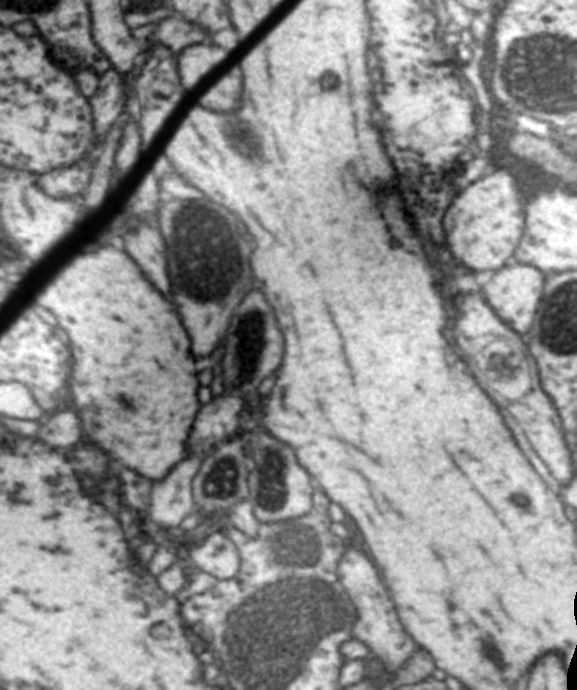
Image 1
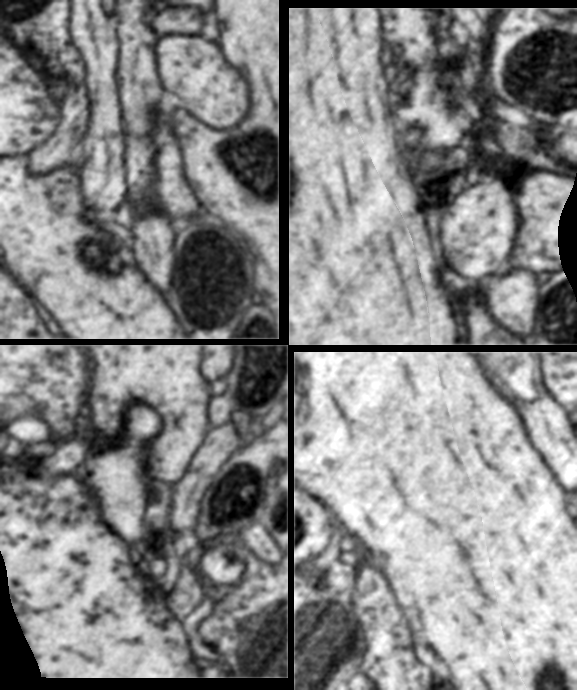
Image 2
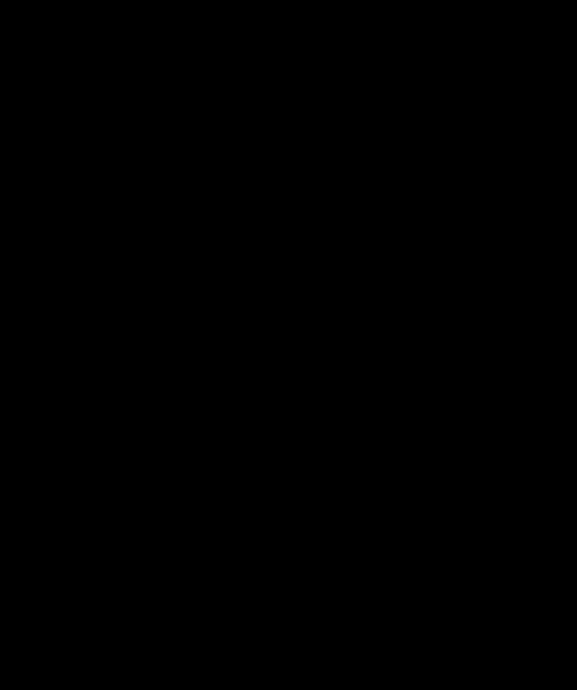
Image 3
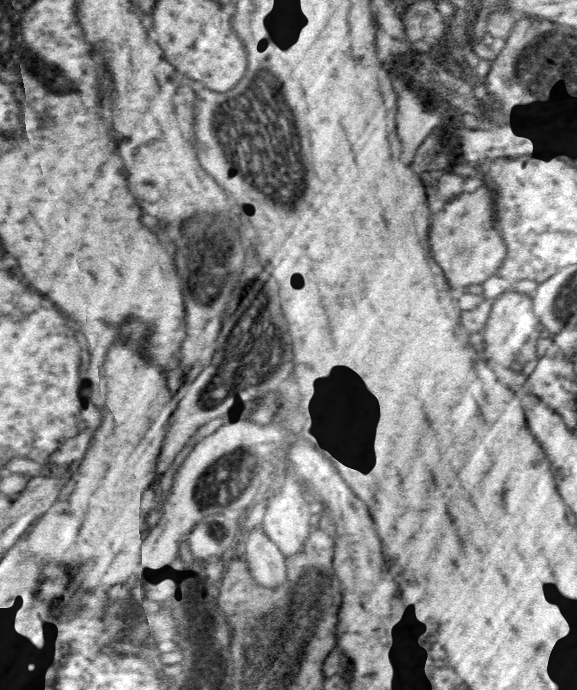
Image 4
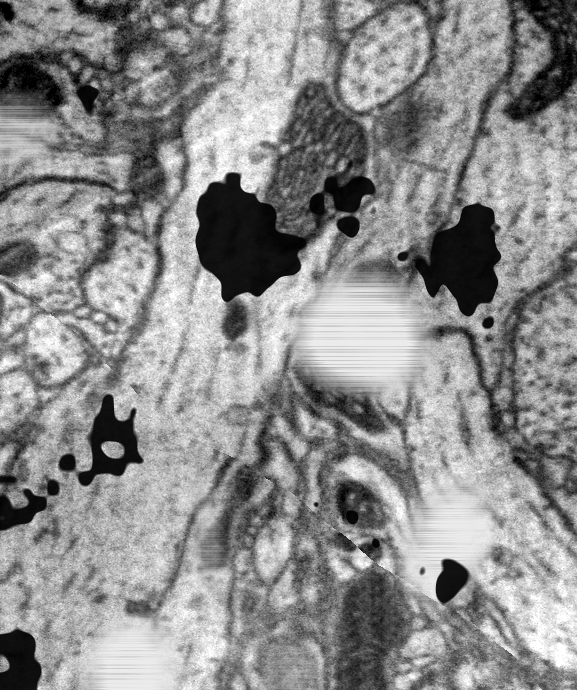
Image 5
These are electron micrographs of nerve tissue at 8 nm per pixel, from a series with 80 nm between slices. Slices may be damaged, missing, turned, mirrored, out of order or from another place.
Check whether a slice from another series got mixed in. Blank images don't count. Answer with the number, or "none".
none

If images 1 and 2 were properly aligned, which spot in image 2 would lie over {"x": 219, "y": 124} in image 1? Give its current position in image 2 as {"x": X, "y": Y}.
{"x": 228, "y": 148}

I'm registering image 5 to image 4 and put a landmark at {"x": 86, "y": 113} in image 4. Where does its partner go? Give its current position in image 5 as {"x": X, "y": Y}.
{"x": 495, "y": 138}

